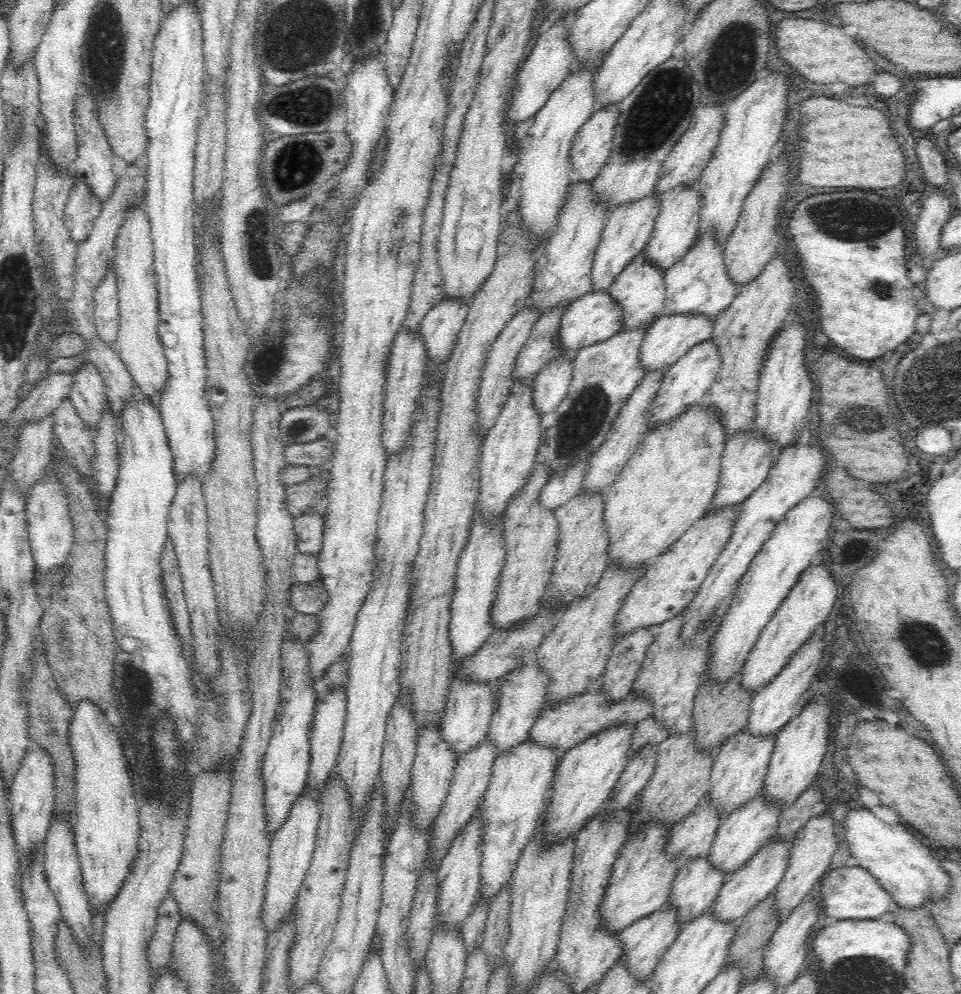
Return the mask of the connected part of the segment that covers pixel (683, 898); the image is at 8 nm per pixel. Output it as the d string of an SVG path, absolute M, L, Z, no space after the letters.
M708 857L686 864L677 873L666 905L676 909L678 932L710 910L724 883L723 873L710 865Z

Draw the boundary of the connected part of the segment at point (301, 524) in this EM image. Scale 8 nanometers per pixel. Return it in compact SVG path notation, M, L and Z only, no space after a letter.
M304 513L293 520L297 538L297 552L306 555L320 554L323 547L325 524L316 513Z

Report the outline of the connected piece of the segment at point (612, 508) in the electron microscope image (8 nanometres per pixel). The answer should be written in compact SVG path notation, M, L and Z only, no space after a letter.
M702 404L645 435L618 480L602 494L602 519L608 535L607 567L646 570L652 560L668 552L706 514L716 492L725 444L718 413L708 411Z

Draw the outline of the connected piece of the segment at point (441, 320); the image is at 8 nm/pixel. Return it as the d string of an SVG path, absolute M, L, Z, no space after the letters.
M444 297L426 316L422 325L420 325L419 335L424 343L427 353L427 366L423 380L423 387L425 390L442 390L442 379L445 368L456 350L456 343L458 343L458 334L464 326L468 314L469 306L460 303L460 301L452 301Z

